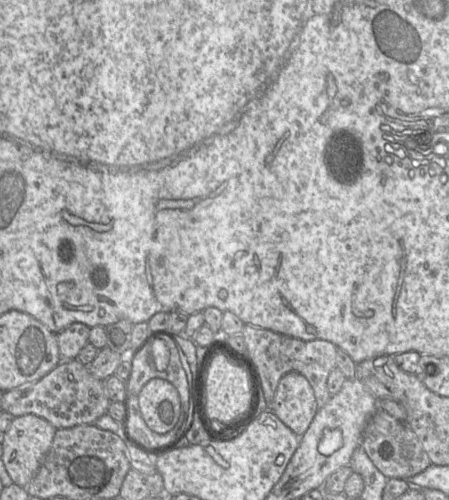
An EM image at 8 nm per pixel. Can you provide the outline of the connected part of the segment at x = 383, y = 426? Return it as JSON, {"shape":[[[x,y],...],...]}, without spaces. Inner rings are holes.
{"shape":[[[378,408],[366,425],[362,447],[375,467],[388,479],[406,479],[424,471],[431,463],[412,429],[389,413]]]}

